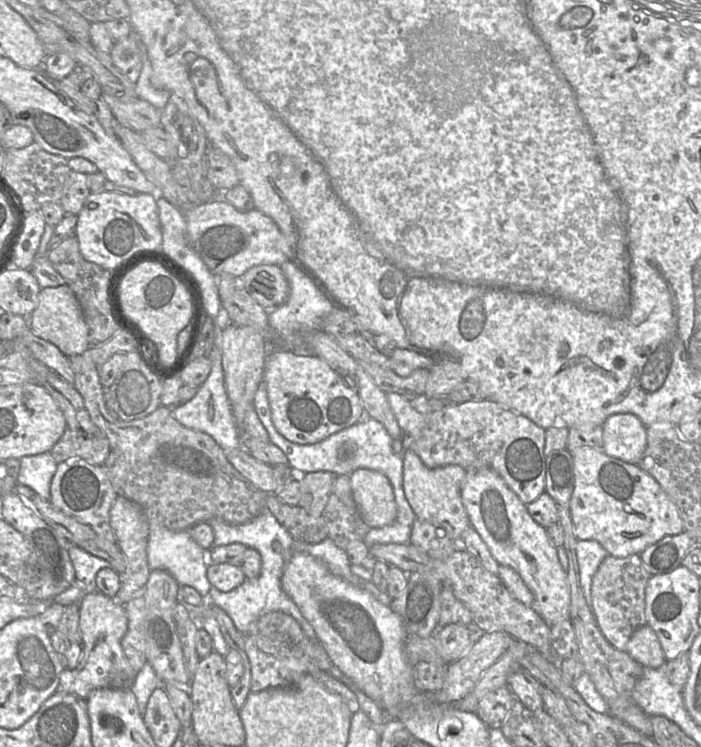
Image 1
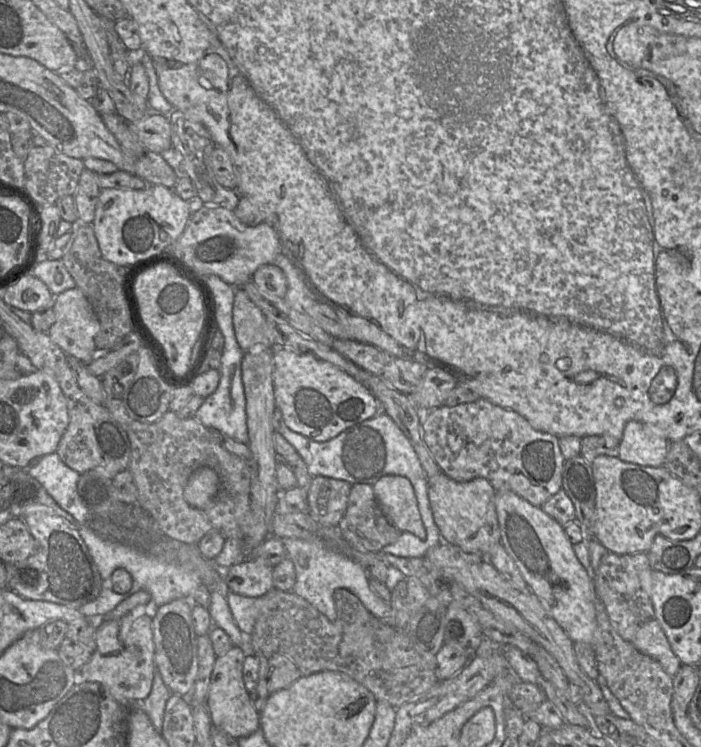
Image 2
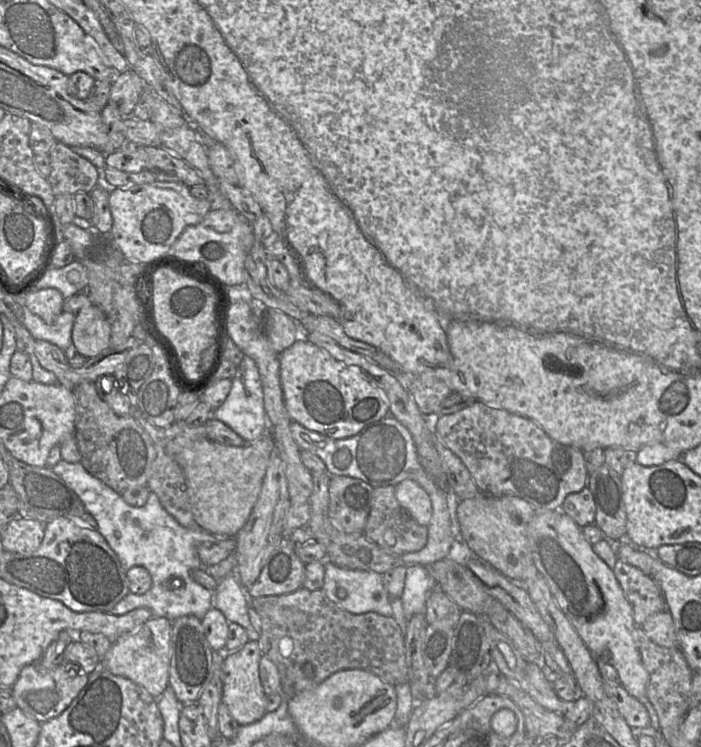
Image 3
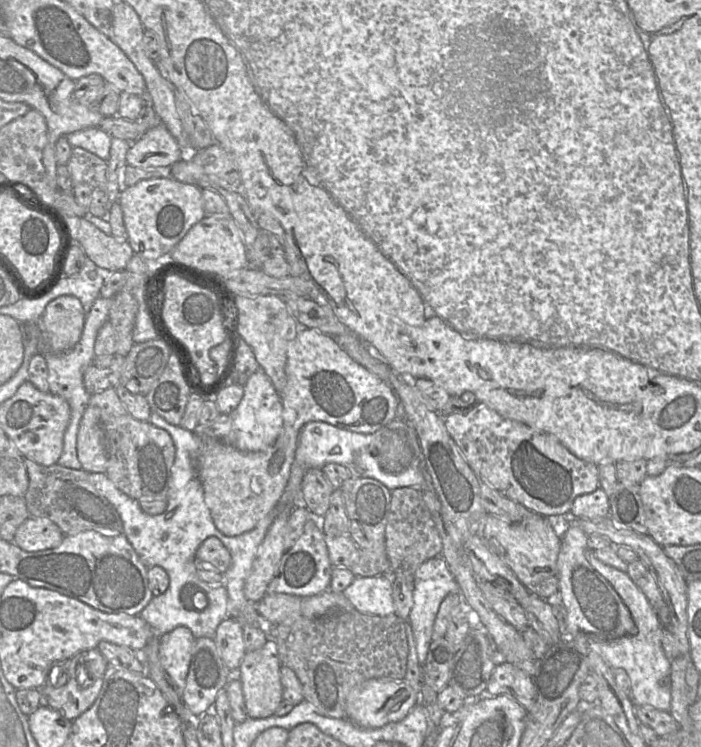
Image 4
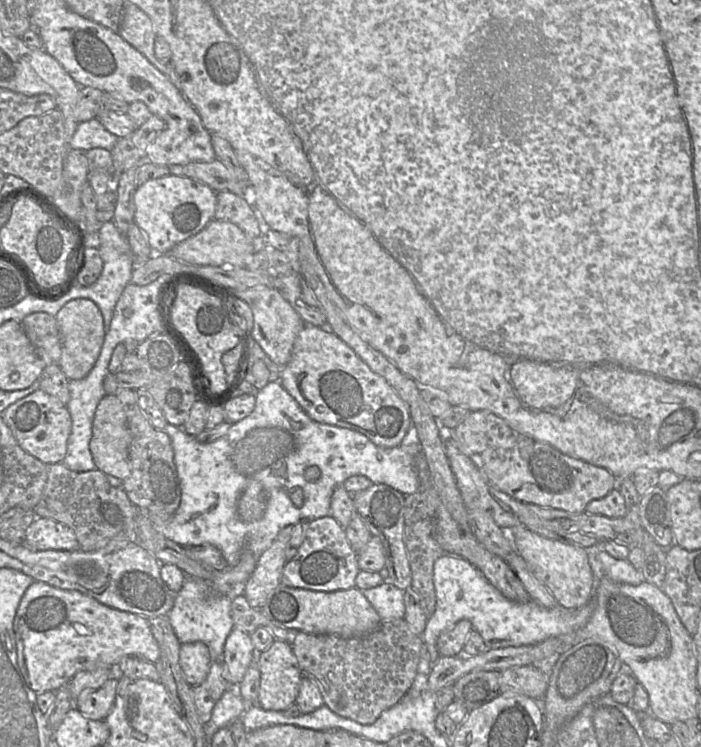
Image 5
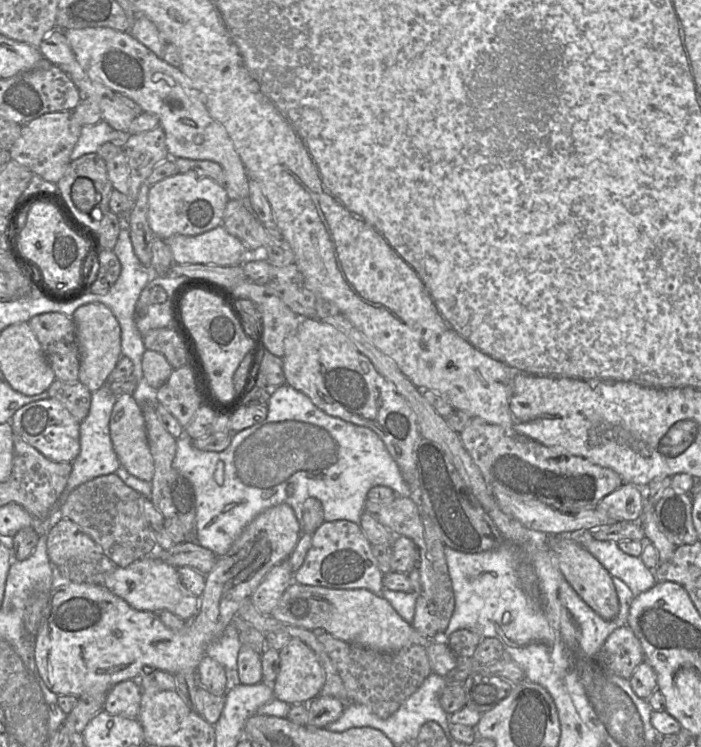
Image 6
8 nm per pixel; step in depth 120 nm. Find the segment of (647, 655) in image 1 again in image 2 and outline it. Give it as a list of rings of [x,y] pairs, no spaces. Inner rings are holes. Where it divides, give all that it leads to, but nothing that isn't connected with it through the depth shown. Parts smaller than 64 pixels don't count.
[[[654,618],[639,627],[631,642],[640,652],[657,660],[672,677],[682,665],[672,651],[661,625]]]

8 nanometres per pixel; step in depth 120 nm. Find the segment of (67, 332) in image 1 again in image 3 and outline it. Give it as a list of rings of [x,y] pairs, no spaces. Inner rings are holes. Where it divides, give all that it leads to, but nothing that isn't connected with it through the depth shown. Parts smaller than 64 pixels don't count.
[[[93,303],[81,307],[75,314],[71,345],[73,350],[91,358],[109,347],[110,324],[104,313]]]

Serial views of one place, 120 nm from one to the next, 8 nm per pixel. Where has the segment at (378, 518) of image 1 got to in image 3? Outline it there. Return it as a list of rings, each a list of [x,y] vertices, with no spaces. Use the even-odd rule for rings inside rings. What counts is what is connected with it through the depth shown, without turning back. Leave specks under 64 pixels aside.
[[[403,480],[395,486],[395,497],[401,507],[421,526],[427,526],[432,517],[432,504],[425,490],[413,480]]]

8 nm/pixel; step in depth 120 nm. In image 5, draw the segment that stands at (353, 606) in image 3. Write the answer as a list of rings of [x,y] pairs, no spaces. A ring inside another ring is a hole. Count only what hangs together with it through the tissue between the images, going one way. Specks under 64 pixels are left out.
[[[385,581],[379,586],[361,591],[383,621],[404,618],[404,591],[394,584]]]

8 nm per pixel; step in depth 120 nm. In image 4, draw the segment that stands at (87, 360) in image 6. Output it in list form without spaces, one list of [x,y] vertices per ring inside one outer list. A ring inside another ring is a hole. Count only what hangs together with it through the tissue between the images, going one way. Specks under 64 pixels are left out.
[[[70,295],[51,300],[40,318],[47,348],[54,353],[70,350],[80,340],[87,311],[78,298]]]

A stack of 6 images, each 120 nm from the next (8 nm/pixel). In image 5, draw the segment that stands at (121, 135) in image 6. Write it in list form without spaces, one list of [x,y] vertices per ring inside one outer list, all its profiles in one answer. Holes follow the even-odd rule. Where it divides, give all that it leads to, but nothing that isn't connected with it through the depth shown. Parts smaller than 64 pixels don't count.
[[[96,119],[78,123],[69,140],[69,149],[88,151],[94,148],[112,150],[118,138],[108,132]]]

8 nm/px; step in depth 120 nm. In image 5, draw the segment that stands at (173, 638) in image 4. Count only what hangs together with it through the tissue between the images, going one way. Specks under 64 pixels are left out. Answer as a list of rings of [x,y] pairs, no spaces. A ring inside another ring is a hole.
[[[203,642],[183,643],[179,652],[179,663],[187,683],[200,685],[207,677],[214,659],[209,648]]]

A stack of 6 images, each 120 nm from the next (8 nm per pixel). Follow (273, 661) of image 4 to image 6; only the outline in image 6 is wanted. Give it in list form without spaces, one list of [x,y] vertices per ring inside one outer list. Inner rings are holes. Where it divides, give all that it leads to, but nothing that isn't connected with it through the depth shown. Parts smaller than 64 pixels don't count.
[[[298,638],[279,650],[279,669],[273,682],[274,700],[291,707],[319,696],[326,682],[326,671],[314,651]]]

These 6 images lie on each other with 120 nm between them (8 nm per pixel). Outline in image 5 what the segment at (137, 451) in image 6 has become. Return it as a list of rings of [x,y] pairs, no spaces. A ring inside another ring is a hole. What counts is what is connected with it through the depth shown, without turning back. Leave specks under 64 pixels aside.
[[[105,395],[96,408],[92,423],[92,436],[89,443],[96,469],[105,475],[112,475],[121,480],[126,479],[131,472],[129,461],[130,443],[131,435],[121,402],[115,395]]]

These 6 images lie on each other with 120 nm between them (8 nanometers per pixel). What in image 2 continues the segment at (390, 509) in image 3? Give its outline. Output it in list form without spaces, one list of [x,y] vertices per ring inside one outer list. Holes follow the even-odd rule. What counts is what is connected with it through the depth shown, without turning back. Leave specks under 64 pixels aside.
[[[369,484],[352,485],[347,509],[337,527],[344,539],[362,552],[382,551],[385,546],[396,542],[402,533],[386,518],[375,498],[373,487]]]

